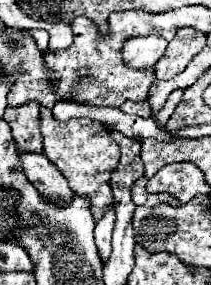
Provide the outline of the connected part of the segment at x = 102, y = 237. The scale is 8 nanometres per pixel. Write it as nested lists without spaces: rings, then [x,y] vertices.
[[[114,204],[106,208],[104,216],[96,222],[96,232],[94,232],[94,238],[96,238],[96,246],[98,246],[98,252],[102,256],[102,262],[108,260],[108,254],[110,254],[110,238],[112,238],[112,228],[114,228],[114,222],[116,222],[116,210],[114,210]]]

